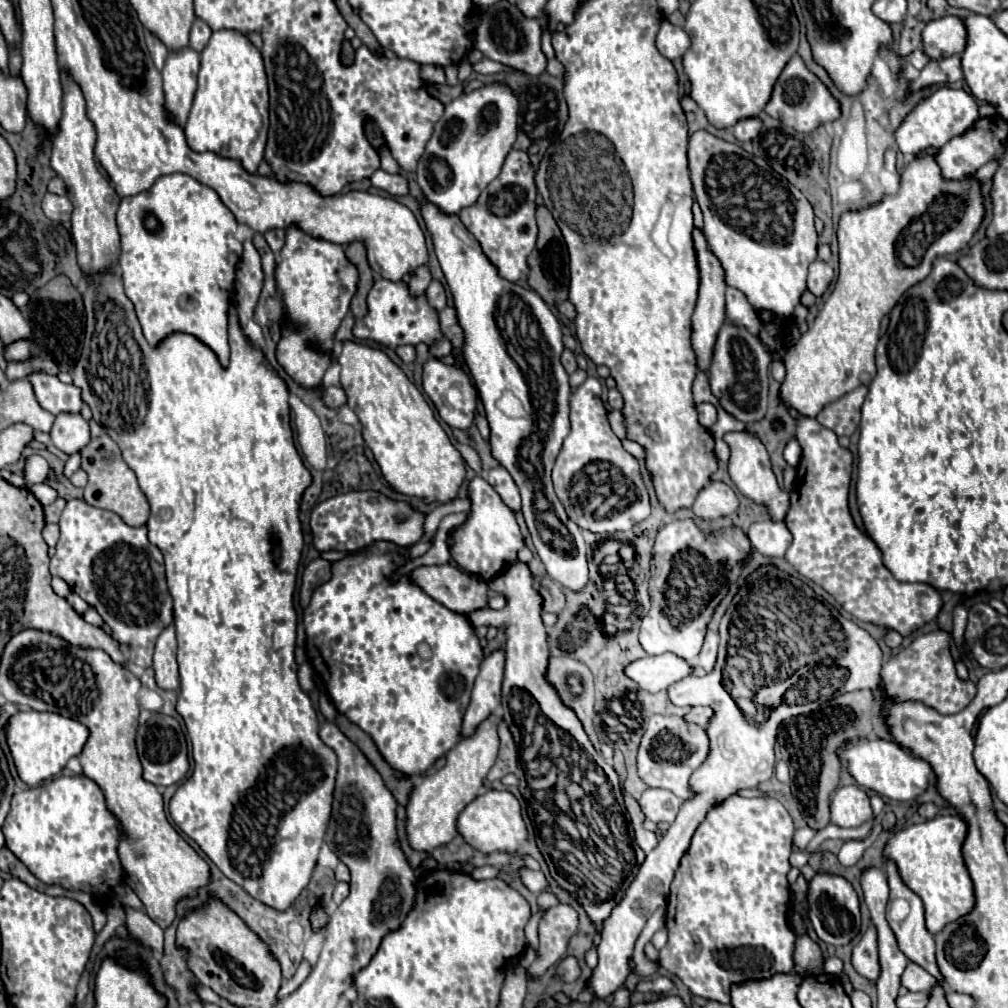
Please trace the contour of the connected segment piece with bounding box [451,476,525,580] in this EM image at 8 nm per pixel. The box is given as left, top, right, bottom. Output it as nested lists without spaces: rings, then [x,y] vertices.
[[[473,478],[469,484],[469,492],[473,502],[471,516],[463,526],[455,530],[451,554],[467,572],[481,576],[483,580],[491,580],[493,576],[497,576],[497,572],[501,572],[501,568],[517,562],[517,552],[521,550],[521,546],[525,546],[525,542],[513,510],[483,478]]]

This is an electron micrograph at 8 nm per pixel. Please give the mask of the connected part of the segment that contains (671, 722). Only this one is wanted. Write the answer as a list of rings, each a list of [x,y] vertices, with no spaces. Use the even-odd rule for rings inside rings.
[[[655,714],[649,718],[645,726],[645,734],[639,744],[637,772],[639,778],[649,788],[665,788],[671,790],[681,800],[691,800],[695,794],[689,786],[689,776],[705,762],[707,754],[709,754],[709,738],[705,728],[689,724],[685,716]],[[651,764],[655,766],[651,768]]]

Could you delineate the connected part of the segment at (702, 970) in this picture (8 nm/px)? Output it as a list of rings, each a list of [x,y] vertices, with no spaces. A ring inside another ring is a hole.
[[[729,796],[723,804],[711,808],[705,820],[697,826],[671,882],[667,902],[669,940],[659,950],[659,964],[675,974],[693,996],[729,1004],[733,984],[793,972],[795,934],[789,922],[793,904],[787,882],[793,834],[795,826],[789,812],[773,798]]]

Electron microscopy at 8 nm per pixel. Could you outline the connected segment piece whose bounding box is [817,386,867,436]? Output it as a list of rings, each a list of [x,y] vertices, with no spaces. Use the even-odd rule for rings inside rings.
[[[861,386],[855,392],[847,392],[843,398],[837,398],[835,402],[827,404],[819,414],[817,420],[833,430],[837,436],[851,436],[855,432],[855,428],[859,426],[861,420],[861,404],[865,400],[867,388]]]

